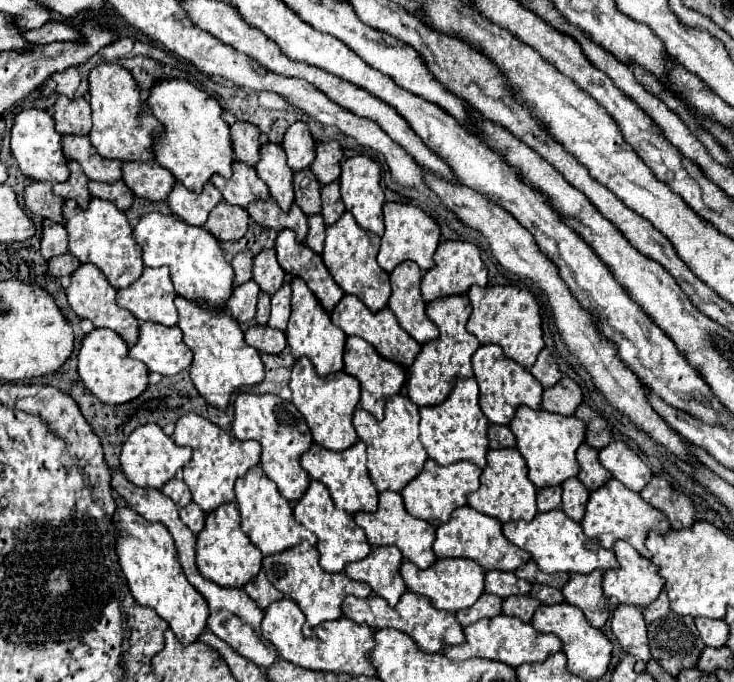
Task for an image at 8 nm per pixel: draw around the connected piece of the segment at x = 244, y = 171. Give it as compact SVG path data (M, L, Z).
M242 161L232 163L232 177L230 179L224 179L222 175L216 173L210 181L222 193L226 203L238 205L244 209L254 199L270 197L266 183L256 175L256 169L248 163L242 163Z

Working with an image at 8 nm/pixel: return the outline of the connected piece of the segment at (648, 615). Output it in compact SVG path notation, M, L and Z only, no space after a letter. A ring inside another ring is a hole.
M662 591L656 601L652 601L652 603L646 605L646 607L642 607L642 615L644 615L644 619L650 623L650 621L654 621L654 619L658 619L658 617L664 617L664 615L668 613L668 609L670 609L670 607L668 607L668 597L666 597L666 593Z

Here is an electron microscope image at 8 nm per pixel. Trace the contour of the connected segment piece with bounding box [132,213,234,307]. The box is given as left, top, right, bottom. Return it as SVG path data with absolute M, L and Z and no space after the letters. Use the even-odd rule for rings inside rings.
M148 213L140 217L132 235L144 251L144 267L170 267L170 277L178 295L184 295L186 299L204 299L210 307L224 307L232 293L234 271L224 259L220 243L212 233L202 227L188 225L174 215Z

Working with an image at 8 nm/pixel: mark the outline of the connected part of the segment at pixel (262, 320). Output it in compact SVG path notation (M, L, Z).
M262 291L258 297L258 311L256 311L258 325L266 325L268 317L270 317L270 295Z

